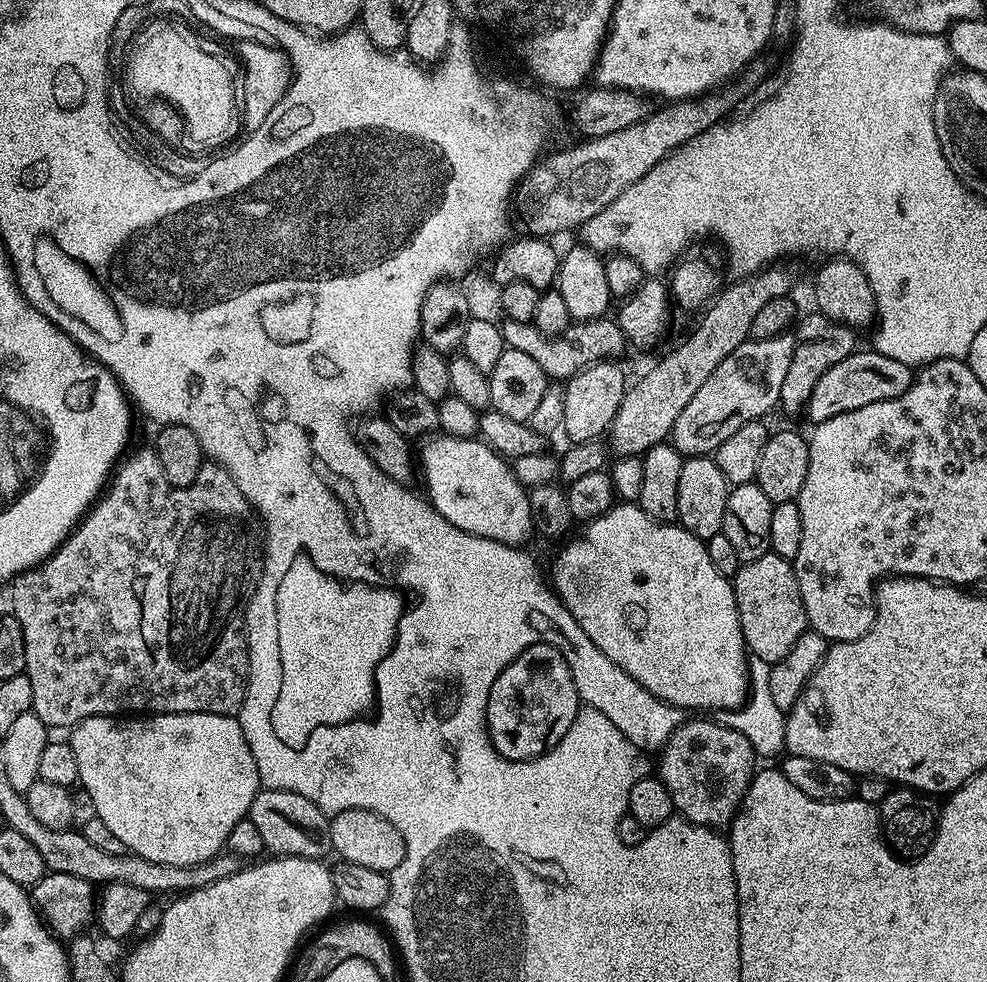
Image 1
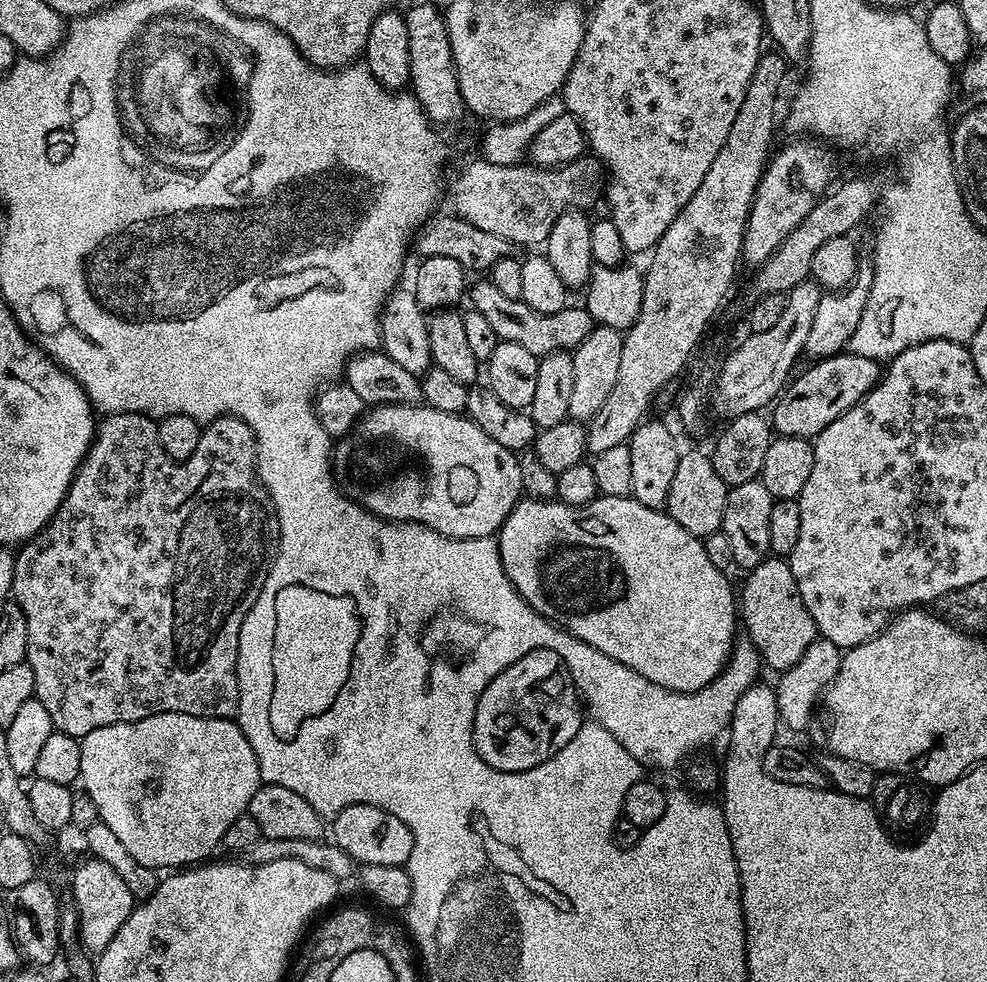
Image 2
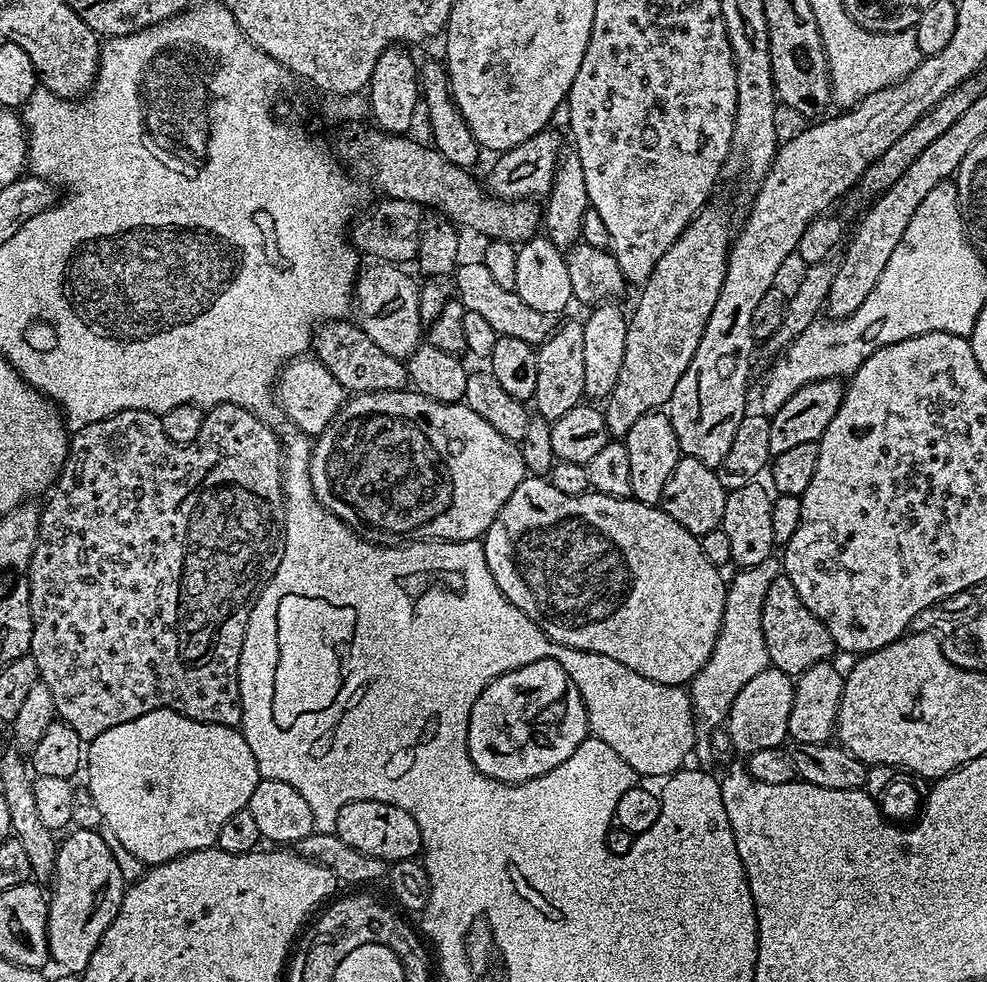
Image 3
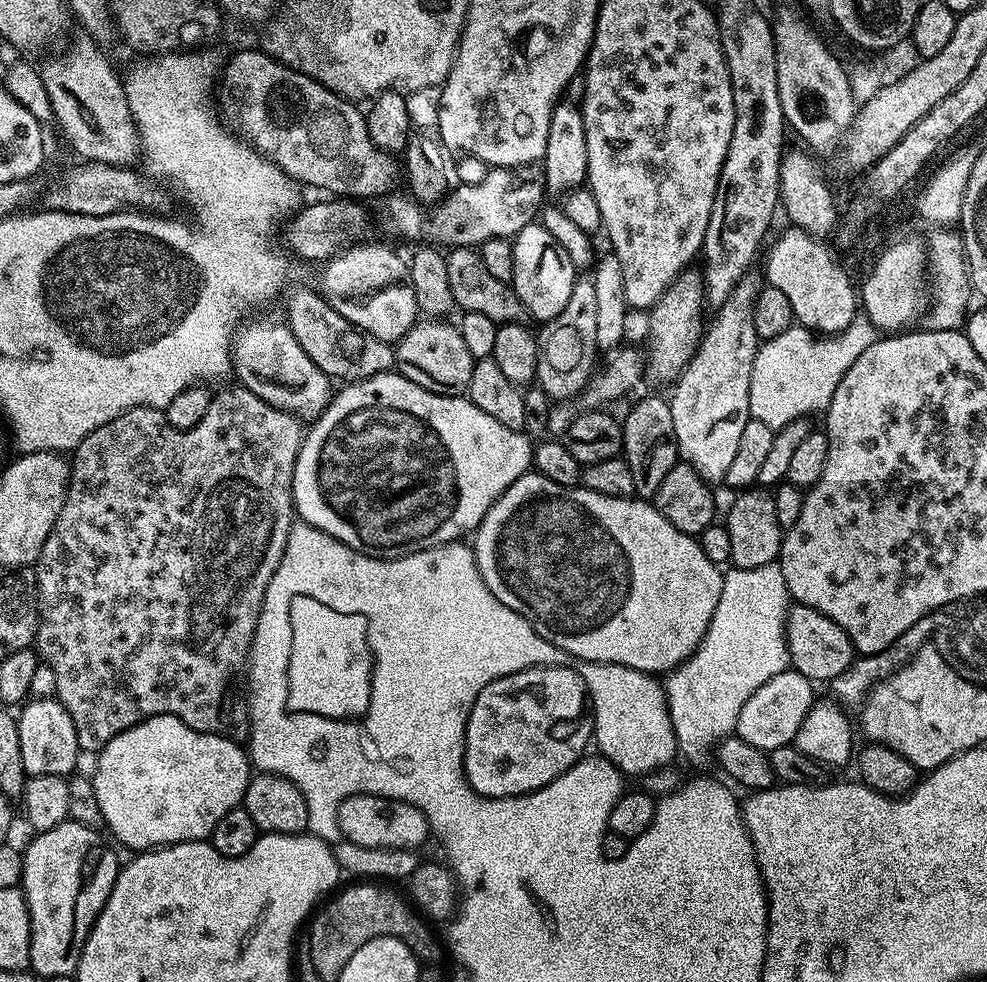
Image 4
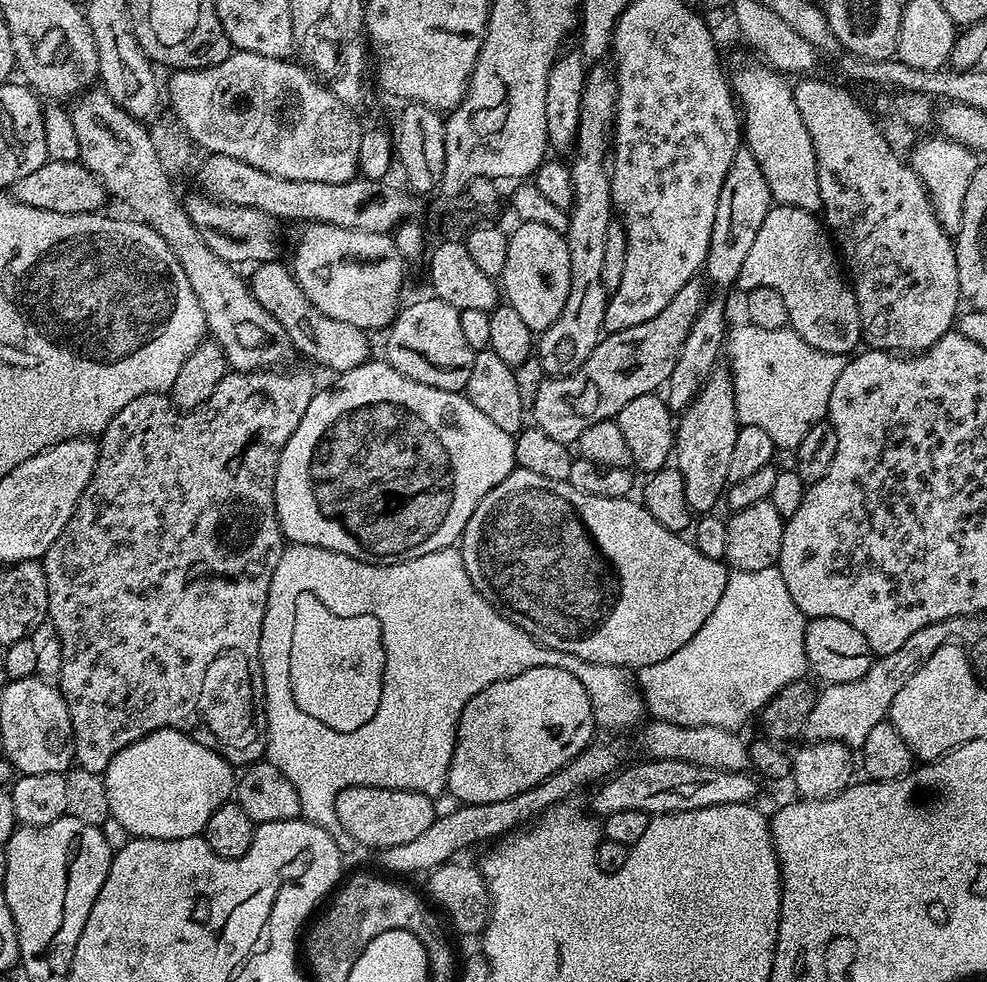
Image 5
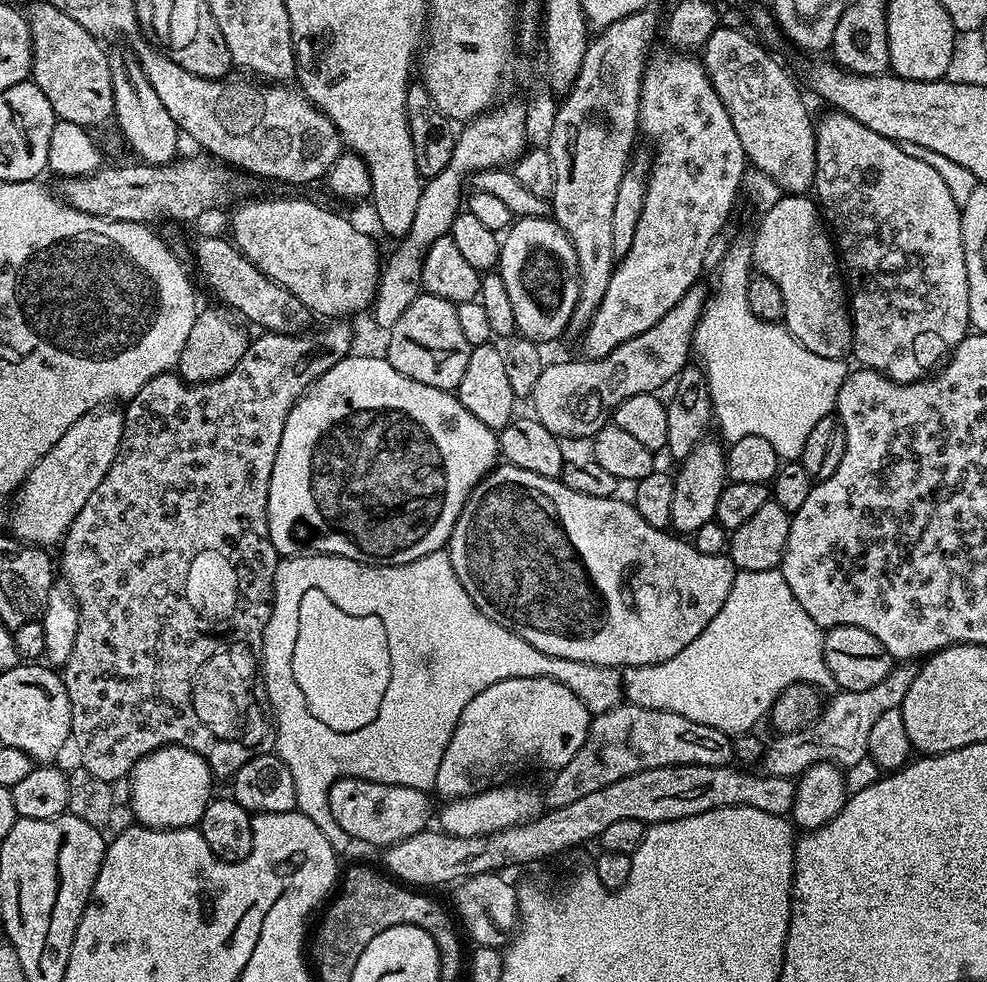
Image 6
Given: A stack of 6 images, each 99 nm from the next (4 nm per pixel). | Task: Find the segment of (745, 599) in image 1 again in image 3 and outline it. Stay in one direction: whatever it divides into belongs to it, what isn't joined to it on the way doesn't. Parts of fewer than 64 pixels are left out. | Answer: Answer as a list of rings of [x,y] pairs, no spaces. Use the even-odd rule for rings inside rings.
[[[783,574],[774,578],[774,582],[770,584],[770,590],[766,592],[766,602],[762,604],[762,636],[766,638],[769,665],[793,678],[810,670],[810,666],[829,659],[833,655],[831,652],[834,652],[830,630],[826,630],[826,626],[822,626],[822,622],[814,618],[810,610],[806,610],[806,602],[802,602],[802,598],[798,598],[798,590],[794,590],[794,582],[790,582]]]

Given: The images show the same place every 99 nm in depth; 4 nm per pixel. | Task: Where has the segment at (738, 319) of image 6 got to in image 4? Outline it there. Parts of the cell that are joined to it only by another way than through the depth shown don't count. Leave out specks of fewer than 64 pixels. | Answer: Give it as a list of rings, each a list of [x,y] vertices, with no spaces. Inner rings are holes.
[[[866,318],[854,319],[848,326],[846,326],[844,332],[840,332],[836,335],[817,335],[813,331],[808,331],[807,328],[801,326],[793,326],[788,328],[782,334],[778,334],[778,338],[773,340],[763,341],[757,347],[756,357],[754,358],[754,366],[752,367],[752,373],[750,374],[750,417],[753,420],[761,420],[766,422],[766,426],[770,426],[773,430],[779,430],[785,428],[790,422],[795,420],[802,420],[811,417],[811,412],[823,413],[827,409],[830,398],[834,398],[834,390],[838,386],[838,382],[842,382],[842,378],[846,374],[846,370],[850,370],[850,366],[854,366],[854,361],[858,359],[863,352],[866,351],[866,346],[870,346],[878,338],[876,327],[868,321]]]

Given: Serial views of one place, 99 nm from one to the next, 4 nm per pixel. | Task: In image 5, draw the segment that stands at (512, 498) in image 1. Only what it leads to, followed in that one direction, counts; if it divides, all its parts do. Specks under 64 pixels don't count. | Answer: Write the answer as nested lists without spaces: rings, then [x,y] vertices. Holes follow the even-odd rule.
[[[386,362],[363,364],[349,372],[339,373],[335,379],[336,385],[329,392],[320,390],[312,397],[310,406],[306,406],[306,414],[302,414],[302,422],[298,422],[298,430],[294,430],[290,442],[280,455],[276,471],[276,509],[285,541],[289,545],[309,544],[334,550],[367,564],[397,564],[453,547],[464,533],[466,522],[470,522],[470,514],[474,514],[478,502],[482,502],[482,498],[486,498],[486,494],[490,494],[490,490],[494,490],[494,486],[498,486],[498,482],[502,482],[516,468],[514,437],[506,434],[506,430],[501,430],[495,422],[490,422],[490,418],[486,418],[478,406],[468,401],[467,395],[414,382],[398,374],[398,370]]]

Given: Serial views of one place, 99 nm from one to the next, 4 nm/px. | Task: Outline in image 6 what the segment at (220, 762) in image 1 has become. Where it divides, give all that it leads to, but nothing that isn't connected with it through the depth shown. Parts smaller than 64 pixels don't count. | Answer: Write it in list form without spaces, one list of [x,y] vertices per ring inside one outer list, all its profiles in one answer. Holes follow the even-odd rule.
[[[168,744],[142,757],[130,773],[132,812],[146,828],[191,828],[199,825],[209,800],[213,799],[211,766],[194,750]]]

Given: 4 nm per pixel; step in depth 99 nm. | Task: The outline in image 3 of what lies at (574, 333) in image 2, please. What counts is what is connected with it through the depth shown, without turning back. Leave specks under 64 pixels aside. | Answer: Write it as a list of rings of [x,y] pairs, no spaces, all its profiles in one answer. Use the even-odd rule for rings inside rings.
[[[482,262],[476,264],[461,263],[454,273],[456,297],[464,304],[465,312],[479,314],[486,318],[490,326],[494,326],[497,336],[522,338],[522,342],[533,346],[541,345],[558,327],[556,316],[546,314],[542,310],[534,310],[534,306],[526,306],[517,292],[506,290],[490,278],[490,270]]]

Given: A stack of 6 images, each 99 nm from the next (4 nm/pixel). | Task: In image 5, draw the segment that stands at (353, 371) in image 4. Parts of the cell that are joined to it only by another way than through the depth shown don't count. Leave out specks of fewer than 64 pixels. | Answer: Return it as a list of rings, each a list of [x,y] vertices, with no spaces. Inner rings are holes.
[[[260,262],[255,265],[250,276],[250,287],[254,298],[262,302],[278,322],[282,322],[282,330],[287,343],[292,344],[304,356],[309,356],[316,364],[324,368],[333,368],[333,373],[349,372],[358,366],[369,363],[368,336],[365,329],[350,326],[350,322],[338,322],[338,318],[330,318],[306,298],[296,277],[292,275],[289,265],[281,262]]]

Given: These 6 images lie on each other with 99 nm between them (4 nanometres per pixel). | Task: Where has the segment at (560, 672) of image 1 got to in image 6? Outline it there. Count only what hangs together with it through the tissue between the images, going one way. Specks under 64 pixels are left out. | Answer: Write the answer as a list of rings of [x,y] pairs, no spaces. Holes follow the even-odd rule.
[[[541,676],[494,682],[494,686],[486,686],[486,690],[470,698],[466,710],[462,710],[462,718],[458,718],[458,726],[454,726],[450,746],[446,746],[446,754],[442,754],[442,766],[438,766],[435,795],[444,796],[445,801],[457,800],[487,788],[507,784],[527,768],[555,770],[566,766],[566,762],[570,762],[570,758],[582,750],[582,742],[586,742],[590,725],[592,716],[588,708],[578,698],[578,694],[562,686],[562,682]]]

